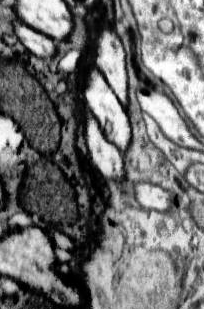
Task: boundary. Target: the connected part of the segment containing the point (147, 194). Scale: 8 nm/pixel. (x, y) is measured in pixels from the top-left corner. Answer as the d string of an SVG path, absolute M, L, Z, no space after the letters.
M135 183L135 197L145 209L157 209L157 211L167 211L171 207L171 193L163 191L157 185L151 183Z

